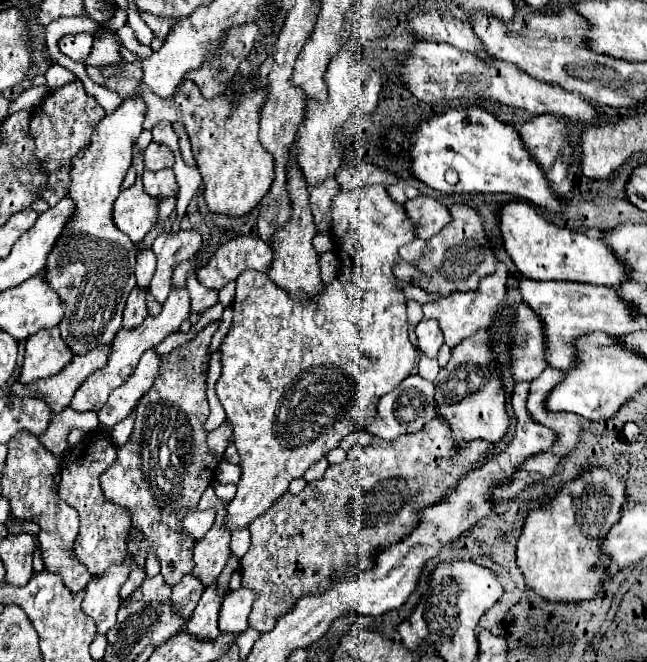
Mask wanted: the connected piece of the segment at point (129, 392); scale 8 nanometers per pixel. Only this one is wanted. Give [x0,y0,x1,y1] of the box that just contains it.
[98,350,158,424]

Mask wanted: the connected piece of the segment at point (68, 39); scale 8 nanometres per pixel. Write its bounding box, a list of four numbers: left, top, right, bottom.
[58,34,92,62]

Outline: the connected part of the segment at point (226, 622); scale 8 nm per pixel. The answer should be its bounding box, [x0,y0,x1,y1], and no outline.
[218,588,256,634]

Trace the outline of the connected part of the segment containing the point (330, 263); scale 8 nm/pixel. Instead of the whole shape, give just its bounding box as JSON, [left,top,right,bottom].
[320,252,340,284]

